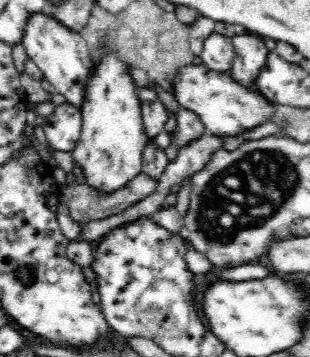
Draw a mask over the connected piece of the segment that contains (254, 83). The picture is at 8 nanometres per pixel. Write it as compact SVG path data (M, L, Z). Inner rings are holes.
M240 30L239 33L232 38L232 40L233 40L234 49L235 49L235 58L233 59L231 68L227 71L227 74L231 76L231 78L235 80L235 82L243 85L243 87L257 94L261 93L261 95L263 95L262 92L260 92L258 87L259 80L261 80L261 74L263 72L263 68L266 68L267 66L269 53L271 53L272 51L268 50L265 47L265 42L263 42L263 39L257 36L256 34L248 34Z

